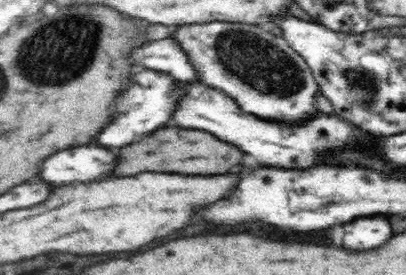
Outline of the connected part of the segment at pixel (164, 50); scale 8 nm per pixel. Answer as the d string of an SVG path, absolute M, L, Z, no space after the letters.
M163 38L153 40L153 42L145 42L139 48L135 48L129 54L129 58L137 66L166 73L182 83L185 81L199 81L196 71L193 71L188 58L178 48L176 40Z

